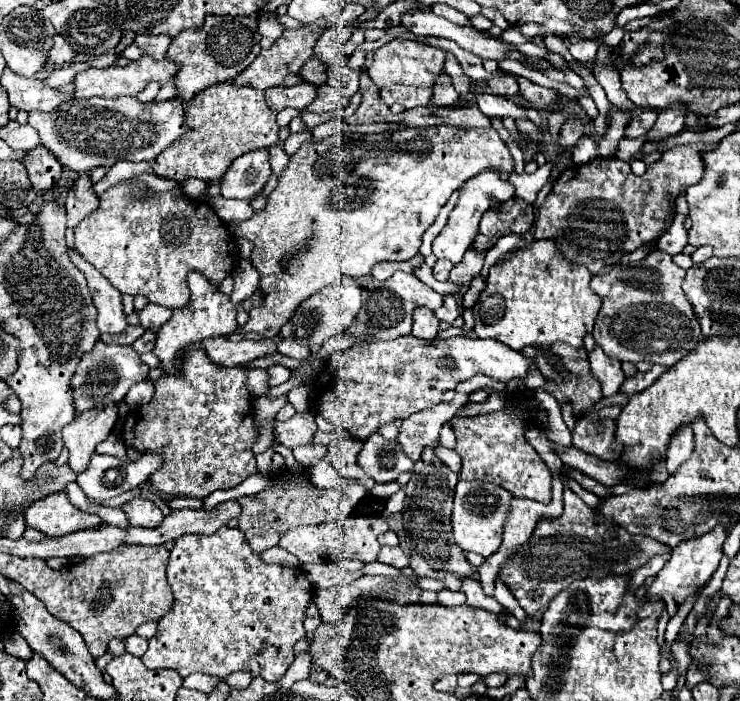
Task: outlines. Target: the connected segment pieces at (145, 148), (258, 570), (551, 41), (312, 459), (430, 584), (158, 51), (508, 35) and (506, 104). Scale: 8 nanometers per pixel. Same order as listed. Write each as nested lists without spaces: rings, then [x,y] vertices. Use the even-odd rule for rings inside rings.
[[[89,97],[89,99],[73,99],[51,113],[31,113],[27,123],[37,129],[41,143],[63,163],[65,167],[83,173],[95,167],[113,167],[117,161],[155,161],[157,155],[167,149],[177,137],[189,131],[185,123],[185,105],[177,99],[163,101],[163,103],[141,103],[137,97]]]
[[[221,527],[217,533],[211,535],[183,535],[175,541],[175,547],[171,551],[169,557],[169,565],[167,565],[167,581],[171,585],[173,591],[173,607],[171,611],[159,621],[157,633],[149,639],[149,649],[147,653],[141,657],[143,663],[149,669],[159,669],[159,667],[167,667],[167,669],[175,669],[181,677],[187,677],[191,673],[207,673],[207,675],[217,675],[221,679],[225,679],[229,673],[239,671],[239,669],[247,669],[251,671],[253,677],[263,677],[265,681],[279,681],[285,671],[289,669],[289,665],[293,663],[293,645],[305,637],[305,629],[303,629],[303,621],[305,621],[305,613],[307,607],[311,603],[311,591],[313,585],[309,583],[309,579],[305,577],[305,573],[301,573],[301,569],[291,569],[291,567],[283,567],[283,565],[269,565],[265,563],[259,553],[251,551],[245,535],[239,529],[229,529],[229,527]]]
[[[548,35],[547,37],[545,37],[545,39],[543,39],[543,43],[549,51],[558,53],[566,61],[569,61],[569,63],[573,63],[573,65],[577,65],[577,63],[575,63],[574,58],[569,53],[564,41],[562,41],[561,39],[552,35]]]
[[[309,443],[309,445],[303,445],[303,447],[295,447],[293,449],[293,457],[301,463],[301,465],[315,465],[319,459],[323,459],[327,447],[323,445],[315,445],[315,443]]]
[[[413,574],[414,579],[417,581],[417,586],[421,587],[423,591],[433,591],[439,592],[441,589],[447,589],[443,583],[439,583],[435,579],[419,579],[415,574]]]
[[[137,35],[135,43],[143,49],[145,55],[151,55],[153,59],[163,59],[173,39],[171,35]]]
[[[514,25],[503,30],[503,33],[501,35],[501,39],[504,42],[510,43],[515,46],[518,46],[518,45],[526,43],[526,42],[533,41],[533,38],[526,38],[525,36],[523,36],[520,32],[520,28],[515,27]]]
[[[471,89],[479,109],[487,115],[487,117],[525,117],[527,109],[519,107],[515,101],[511,99],[503,99],[499,95],[491,95],[491,93],[481,93],[479,89]]]

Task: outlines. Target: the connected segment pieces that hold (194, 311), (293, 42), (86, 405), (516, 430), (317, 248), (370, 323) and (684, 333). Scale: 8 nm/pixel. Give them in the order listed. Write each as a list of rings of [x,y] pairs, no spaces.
[[[191,271],[187,275],[187,283],[191,289],[191,299],[187,303],[187,307],[175,309],[171,319],[157,331],[157,345],[153,349],[153,353],[161,359],[161,367],[171,371],[173,369],[173,359],[179,355],[179,351],[185,351],[187,345],[195,343],[195,341],[203,341],[209,337],[233,337],[237,333],[237,313],[235,313],[235,305],[231,303],[229,295],[221,293],[219,287],[215,287],[201,271]]]
[[[315,21],[309,25],[303,25],[299,29],[285,29],[283,35],[275,41],[275,45],[271,49],[261,49],[261,53],[257,55],[257,59],[241,73],[233,79],[235,85],[247,85],[247,87],[255,87],[255,89],[267,89],[267,87],[275,87],[283,81],[283,77],[287,73],[299,73],[303,63],[313,55],[313,47],[317,43],[317,39],[321,37],[321,33],[327,29],[327,21]]]
[[[97,341],[93,351],[81,357],[77,373],[73,375],[73,393],[75,393],[75,411],[89,411],[93,407],[107,407],[109,403],[119,403],[129,389],[145,381],[149,375],[149,367],[139,359],[139,355],[131,347],[123,345],[105,345]]]
[[[523,389],[513,395],[506,407],[495,413],[477,415],[477,417],[455,417],[453,431],[457,437],[457,453],[463,459],[463,467],[459,471],[459,479],[479,479],[501,485],[513,497],[525,497],[539,503],[551,501],[551,473],[547,465],[541,461],[537,451],[525,439],[525,429],[529,421],[535,420],[534,413],[541,410],[536,406],[535,393]]]
[[[441,125],[441,127],[423,127],[423,129],[399,129],[399,131],[385,131],[385,133],[373,133],[373,135],[363,135],[363,133],[353,133],[353,135],[331,135],[327,139],[321,141],[307,141],[289,161],[289,165],[281,171],[279,175],[279,183],[275,187],[275,191],[269,195],[269,203],[263,211],[255,211],[255,215],[247,221],[237,221],[237,225],[231,227],[231,231],[237,237],[243,237],[247,241],[253,243],[253,251],[251,251],[251,263],[253,267],[259,271],[261,279],[259,279],[259,291],[261,291],[261,305],[253,307],[249,311],[249,321],[239,327],[239,335],[245,333],[259,333],[265,339],[273,339],[283,325],[287,325],[291,321],[291,315],[295,313],[295,309],[299,307],[299,301],[309,299],[311,295],[315,295],[317,291],[321,291],[327,285],[333,285],[335,281],[339,281],[341,277],[353,277],[353,279],[361,279],[367,277],[371,273],[371,267],[375,263],[381,261],[407,261],[411,257],[417,255],[419,245],[421,245],[421,235],[425,233],[425,229],[435,221],[437,213],[441,211],[441,207],[447,203],[447,199],[451,197],[453,191],[457,191],[467,179],[475,177],[477,173],[481,173],[483,169],[499,169],[499,171],[513,171],[513,159],[511,153],[507,149],[507,145],[499,139],[499,133],[491,127],[491,129],[457,129],[451,125]]]
[[[393,273],[387,281],[371,281],[365,289],[363,289],[363,307],[357,313],[359,323],[367,325],[369,331],[381,339],[381,341],[391,341],[397,339],[401,335],[409,335],[411,333],[411,313],[415,307],[429,307],[429,309],[439,309],[443,303],[443,295],[435,293],[429,285],[425,285],[423,281],[419,281],[415,275],[407,275],[407,273]]]
[[[651,251],[643,261],[633,265],[617,265],[607,275],[595,275],[591,279],[591,289],[603,299],[599,317],[595,321],[595,343],[601,345],[607,355],[617,357],[619,361],[649,361],[659,363],[665,367],[675,365],[679,359],[683,359],[691,349],[697,347],[701,339],[701,327],[695,319],[695,311],[691,303],[687,303],[687,297],[683,295],[681,281],[685,277],[685,269],[673,263],[671,255],[663,251]]]

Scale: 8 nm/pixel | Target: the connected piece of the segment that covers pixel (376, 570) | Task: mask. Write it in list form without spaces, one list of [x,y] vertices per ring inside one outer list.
[[[375,561],[372,563],[368,563],[364,566],[364,571],[366,575],[384,575],[384,576],[392,576],[399,577],[405,575],[402,573],[400,569],[397,569],[393,566],[385,565],[380,563],[379,561]]]

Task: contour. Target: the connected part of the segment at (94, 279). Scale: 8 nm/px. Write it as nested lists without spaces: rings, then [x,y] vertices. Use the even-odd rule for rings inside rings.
[[[69,251],[71,261],[75,263],[77,269],[81,269],[87,277],[89,291],[93,297],[93,303],[99,311],[97,315],[97,327],[101,333],[123,333],[127,329],[127,315],[123,313],[123,303],[121,303],[121,293],[111,287],[111,283],[83,257],[79,257],[77,251]]]

